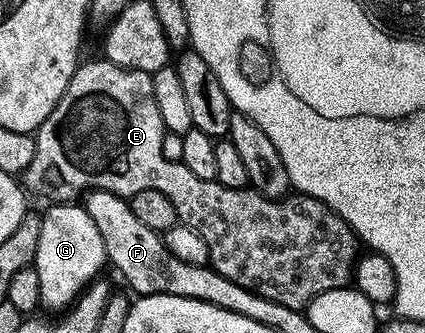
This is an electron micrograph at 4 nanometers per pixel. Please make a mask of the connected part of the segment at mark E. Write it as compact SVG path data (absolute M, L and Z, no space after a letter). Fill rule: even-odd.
M106 59L91 61L88 65L87 62L80 64L78 71L73 75L73 79L65 91L65 95L61 99L61 103L57 103L53 115L39 128L39 132L35 137L35 158L25 174L26 188L32 194L35 192L40 193L43 197L48 197L48 202L51 203L71 203L89 193L115 193L119 197L130 199L141 195L141 191L161 191L161 195L166 195L173 203L173 207L177 207L179 224L197 231L197 235L201 235L201 239L205 239L205 247L209 247L210 268L217 270L221 275L225 275L225 279L229 279L229 283L237 283L237 287L245 287L245 291L253 291L253 295L261 295L261 299L269 299L273 303L281 303L281 307L303 311L313 303L313 299L317 299L329 291L348 288L352 284L355 277L355 267L361 256L361 242L345 223L345 219L338 217L328 205L312 197L304 197L302 195L288 195L282 200L275 200L267 198L252 187L230 189L222 185L220 181L200 179L199 176L193 175L193 171L189 171L189 167L185 167L182 161L170 162L168 159L165 159L165 154L162 150L164 136L165 130L163 128L163 120L161 119L161 111L157 107L157 91L153 87L152 74L145 71L133 71L125 67L117 67L112 61Z

